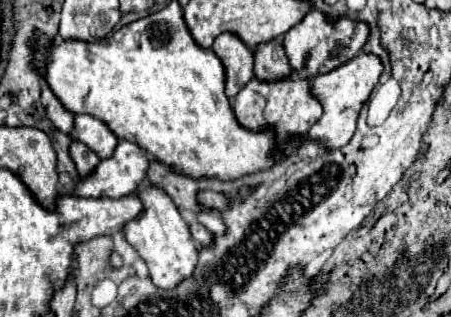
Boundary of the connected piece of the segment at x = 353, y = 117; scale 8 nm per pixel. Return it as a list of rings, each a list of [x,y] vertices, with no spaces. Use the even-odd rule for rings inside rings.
[[[359,54],[357,58],[345,62],[343,66],[313,78],[313,94],[317,94],[317,98],[321,98],[323,116],[309,130],[307,138],[321,142],[325,152],[345,146],[351,140],[351,136],[355,134],[355,122],[357,122],[359,110],[361,110],[363,102],[369,98],[371,90],[375,88],[379,74],[381,74],[381,60],[373,54]]]

